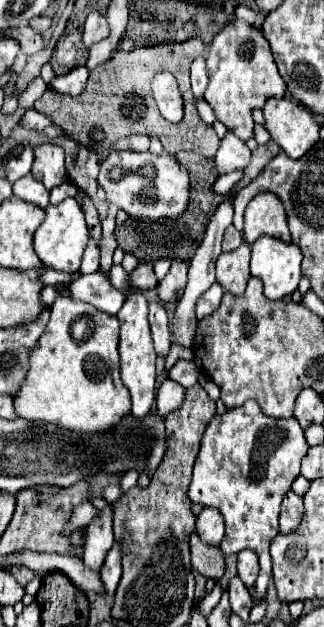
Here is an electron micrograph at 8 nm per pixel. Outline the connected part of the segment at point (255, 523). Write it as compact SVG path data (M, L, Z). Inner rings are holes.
M244 402L238 408L226 408L224 414L216 414L208 424L208 430L202 438L202 448L194 464L194 478L190 484L190 500L200 502L202 506L216 506L226 520L226 536L222 540L224 554L238 554L240 550L254 550L260 558L260 576L254 582L252 604L258 604L266 596L268 580L272 578L272 560L270 560L270 540L278 534L278 516L280 504L290 490L294 478L300 474L300 462L308 450L304 440L304 430L296 418L274 420L266 416L256 402Z

